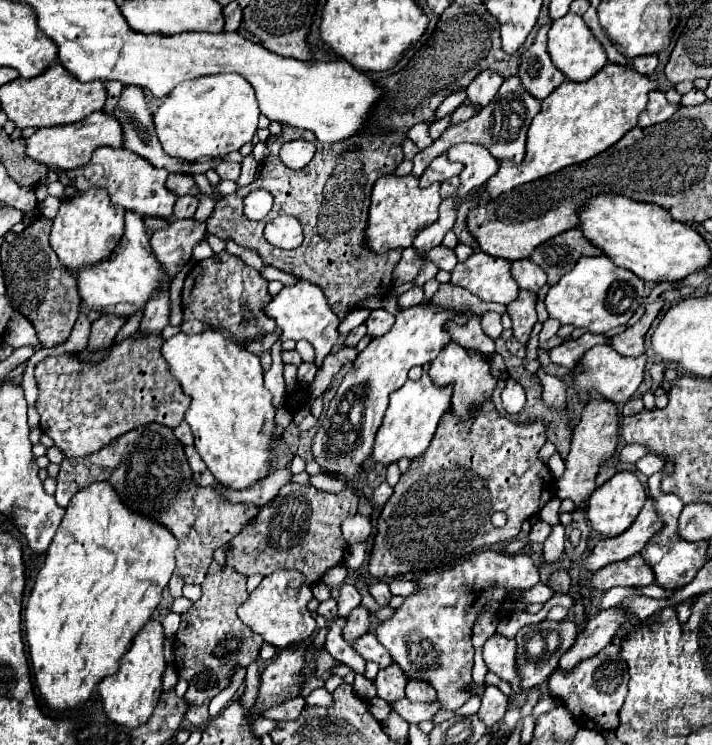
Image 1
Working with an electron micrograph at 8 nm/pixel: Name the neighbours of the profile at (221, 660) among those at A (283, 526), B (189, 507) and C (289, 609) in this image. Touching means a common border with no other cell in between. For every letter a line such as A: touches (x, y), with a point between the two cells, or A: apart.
A: touches (235, 570)
B: touches (206, 572)
C: touches (244, 623)

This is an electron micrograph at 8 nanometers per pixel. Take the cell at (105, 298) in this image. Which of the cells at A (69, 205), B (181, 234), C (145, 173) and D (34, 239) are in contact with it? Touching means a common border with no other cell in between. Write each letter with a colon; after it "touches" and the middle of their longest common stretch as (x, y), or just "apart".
A: touches (111, 251)
B: touches (157, 259)
C: touches (135, 212)
D: touches (78, 290)

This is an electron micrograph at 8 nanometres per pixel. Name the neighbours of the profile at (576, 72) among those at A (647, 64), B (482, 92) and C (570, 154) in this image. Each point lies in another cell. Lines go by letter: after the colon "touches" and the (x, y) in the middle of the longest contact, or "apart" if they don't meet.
A: apart
B: apart
C: touches (587, 79)

